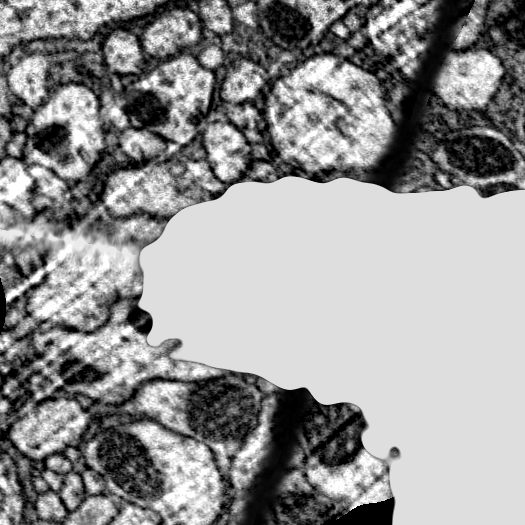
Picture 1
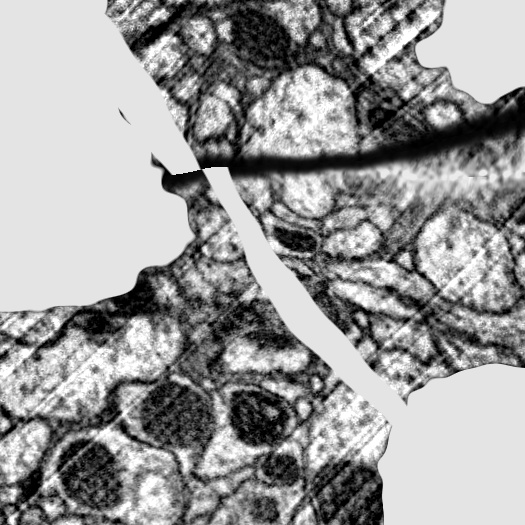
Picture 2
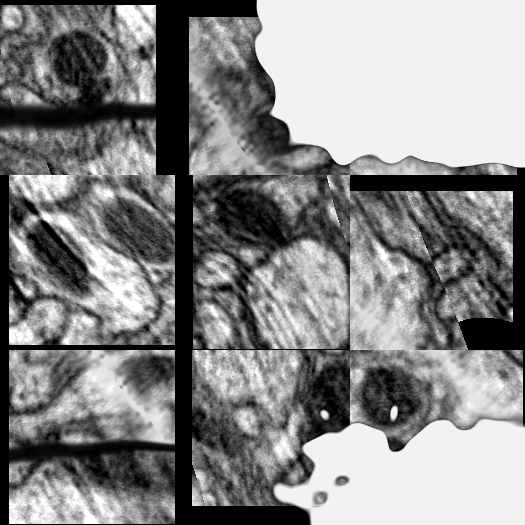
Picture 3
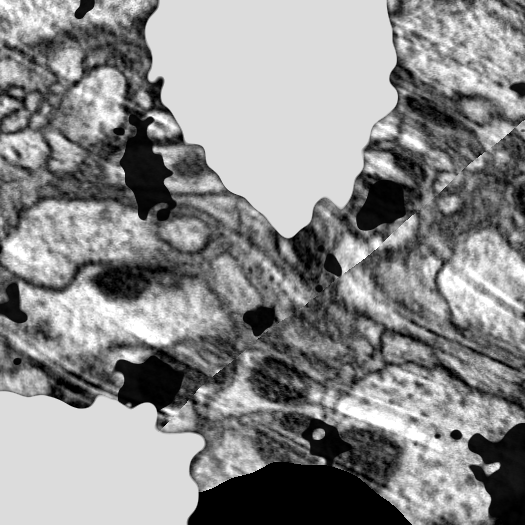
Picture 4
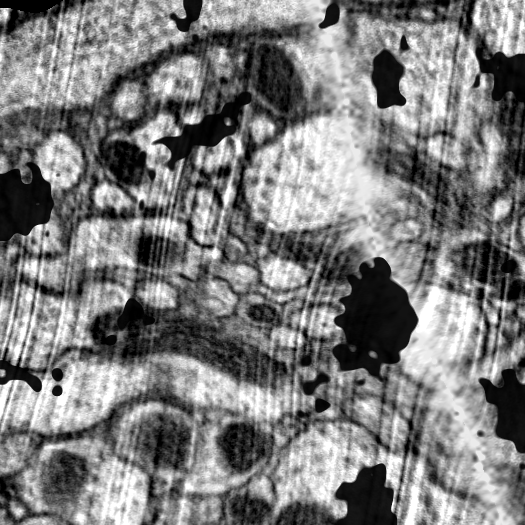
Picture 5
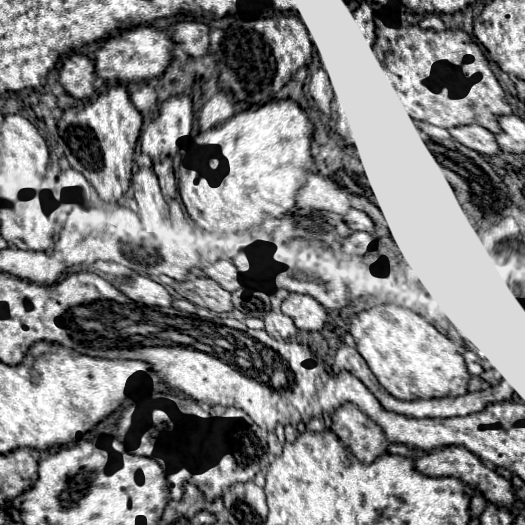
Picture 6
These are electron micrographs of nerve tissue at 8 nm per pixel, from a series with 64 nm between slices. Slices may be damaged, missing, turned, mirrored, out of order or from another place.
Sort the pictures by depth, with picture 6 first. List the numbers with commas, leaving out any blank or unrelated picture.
6, 5, 3, 2, 4, 1

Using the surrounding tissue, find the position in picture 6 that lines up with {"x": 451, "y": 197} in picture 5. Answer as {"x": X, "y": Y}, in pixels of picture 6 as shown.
{"x": 484, "y": 178}

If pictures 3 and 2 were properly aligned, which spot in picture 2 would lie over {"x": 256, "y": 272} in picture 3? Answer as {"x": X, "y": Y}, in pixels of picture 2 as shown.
{"x": 257, "y": 107}

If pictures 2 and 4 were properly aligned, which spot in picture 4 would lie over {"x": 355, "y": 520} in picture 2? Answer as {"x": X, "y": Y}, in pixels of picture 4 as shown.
{"x": 370, "y": 479}

